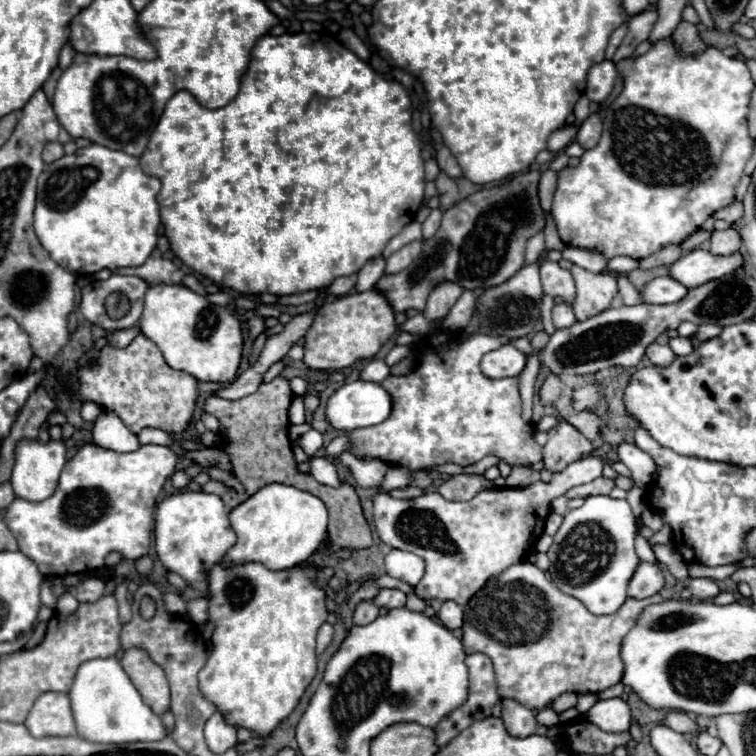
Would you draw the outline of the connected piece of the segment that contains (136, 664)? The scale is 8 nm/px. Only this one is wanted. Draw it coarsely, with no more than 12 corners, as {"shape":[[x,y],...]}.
{"shape":[[140,647],[126,649],[122,667],[158,715],[170,705],[162,667]]}

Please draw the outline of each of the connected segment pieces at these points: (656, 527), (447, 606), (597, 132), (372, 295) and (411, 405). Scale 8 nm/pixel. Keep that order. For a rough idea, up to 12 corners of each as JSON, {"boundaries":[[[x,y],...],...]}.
{"boundaries":[[[644,509],[642,523],[656,533],[662,517],[654,509]],[[444,601],[438,619],[444,627],[462,627],[462,607]],[[592,113],[580,127],[576,141],[594,149],[602,137],[602,121]],[[374,287],[318,309],[304,337],[316,371],[374,359],[396,313]],[[448,333],[422,349],[352,453],[426,471],[496,453],[542,459],[518,379],[482,355],[506,339]]]}

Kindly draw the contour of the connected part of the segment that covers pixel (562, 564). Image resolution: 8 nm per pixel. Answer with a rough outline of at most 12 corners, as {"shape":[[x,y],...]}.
{"shape":[[588,497],[548,549],[552,583],[594,615],[628,599],[638,523]]}

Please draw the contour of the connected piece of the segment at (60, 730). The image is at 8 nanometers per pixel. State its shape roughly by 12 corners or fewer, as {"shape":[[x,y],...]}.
{"shape":[[42,693],[26,717],[34,737],[76,735],[70,695]]}

